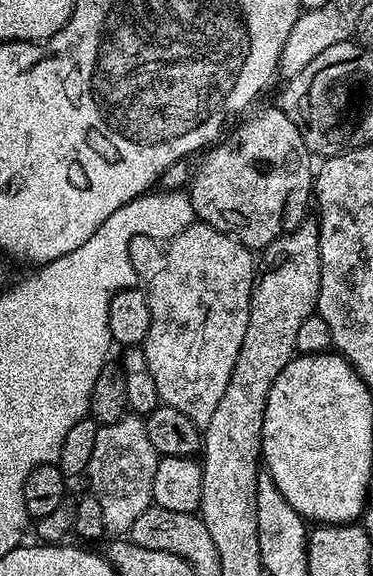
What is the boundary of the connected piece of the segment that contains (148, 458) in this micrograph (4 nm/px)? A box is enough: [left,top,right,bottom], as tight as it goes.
[86,414,159,535]

